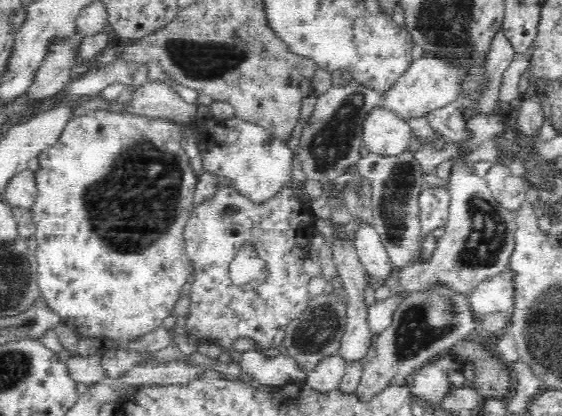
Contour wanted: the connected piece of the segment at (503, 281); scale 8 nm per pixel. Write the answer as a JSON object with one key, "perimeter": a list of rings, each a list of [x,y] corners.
{"perimeter":[[[494,274],[469,294],[471,310],[474,314],[484,317],[497,312],[508,312],[512,305],[513,294],[513,284],[508,275]]]}

